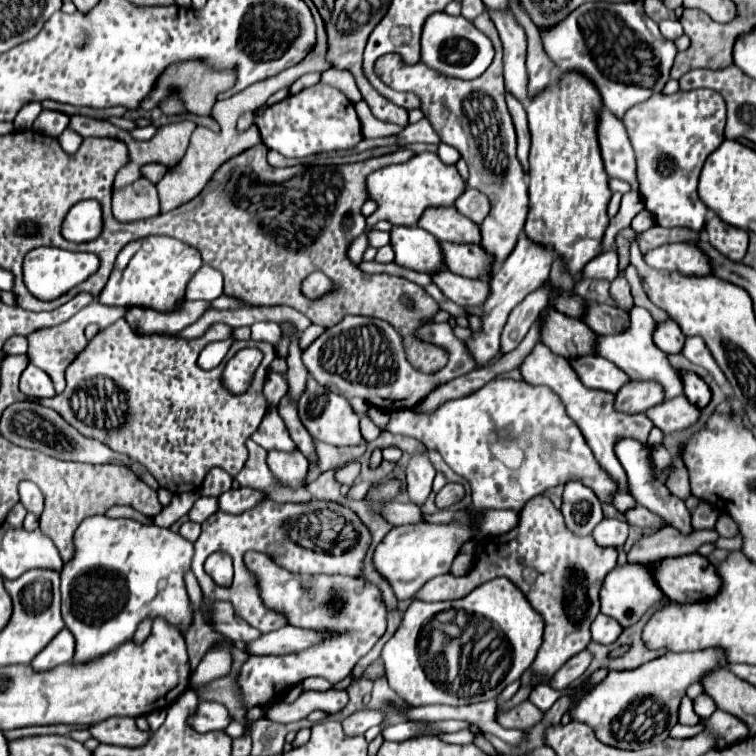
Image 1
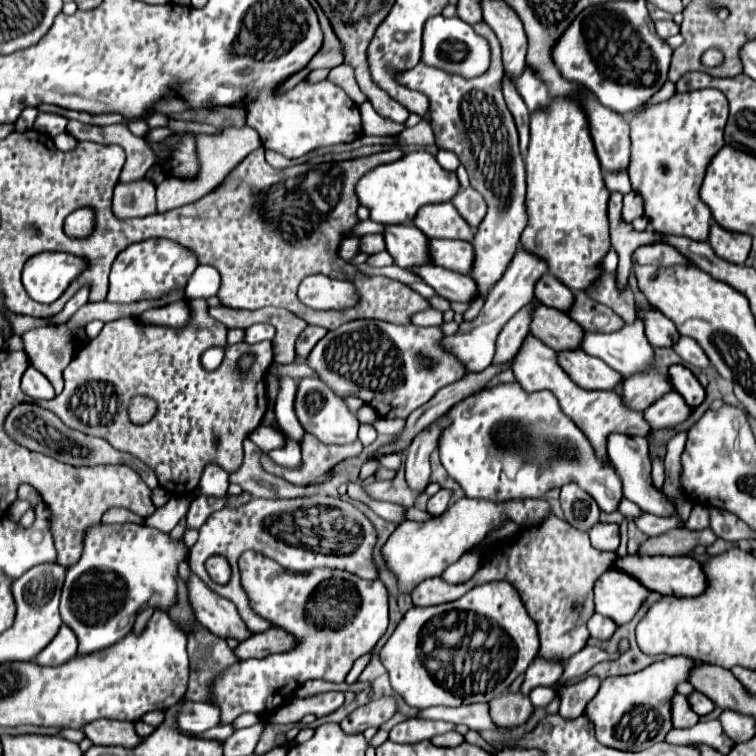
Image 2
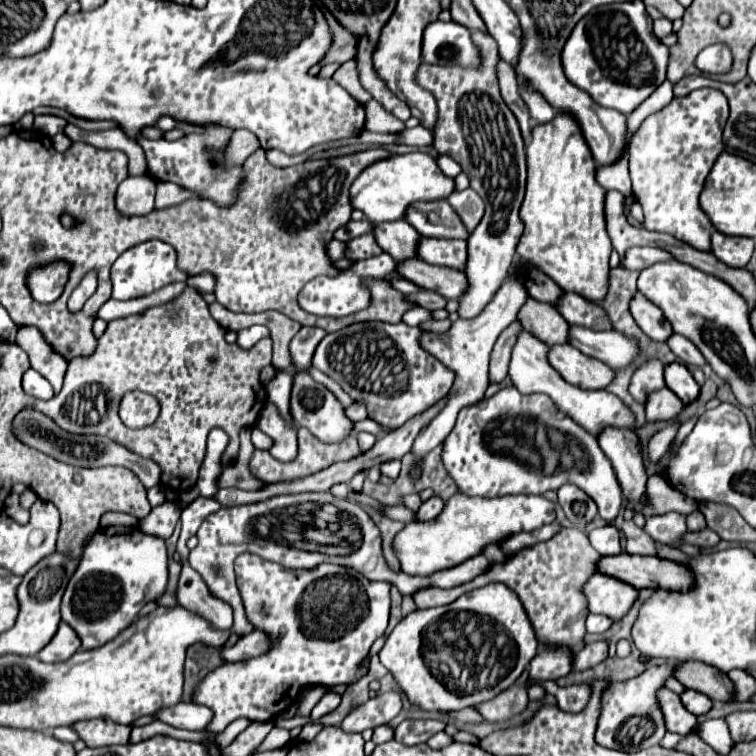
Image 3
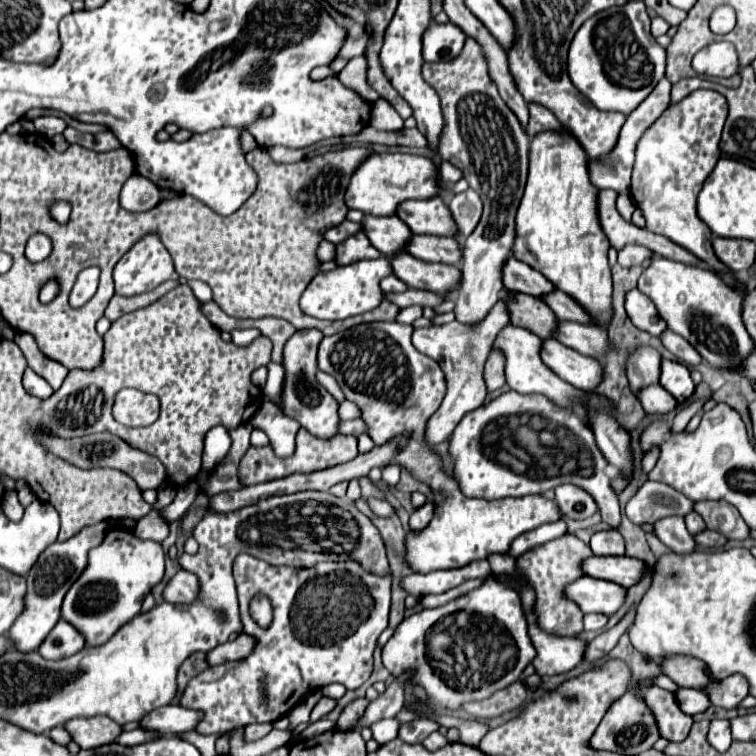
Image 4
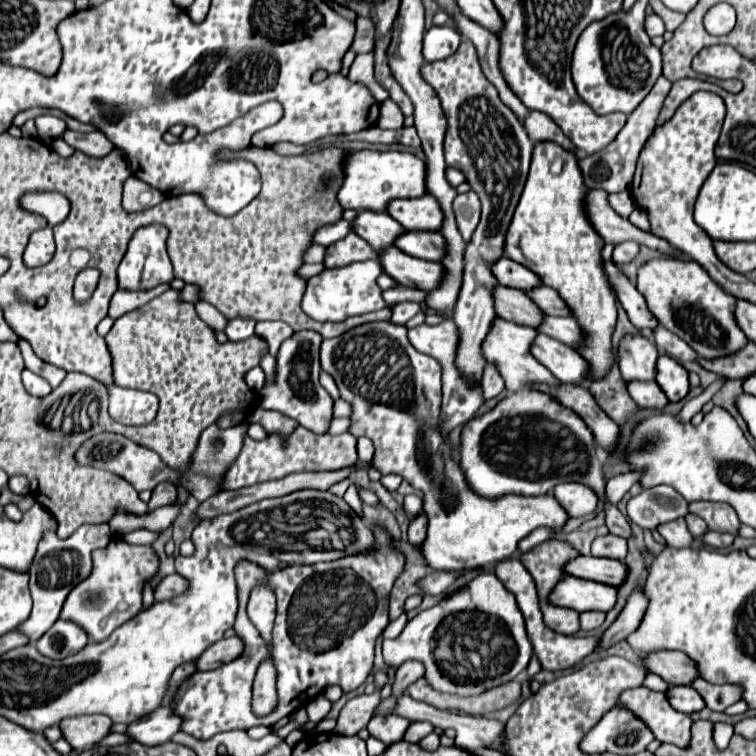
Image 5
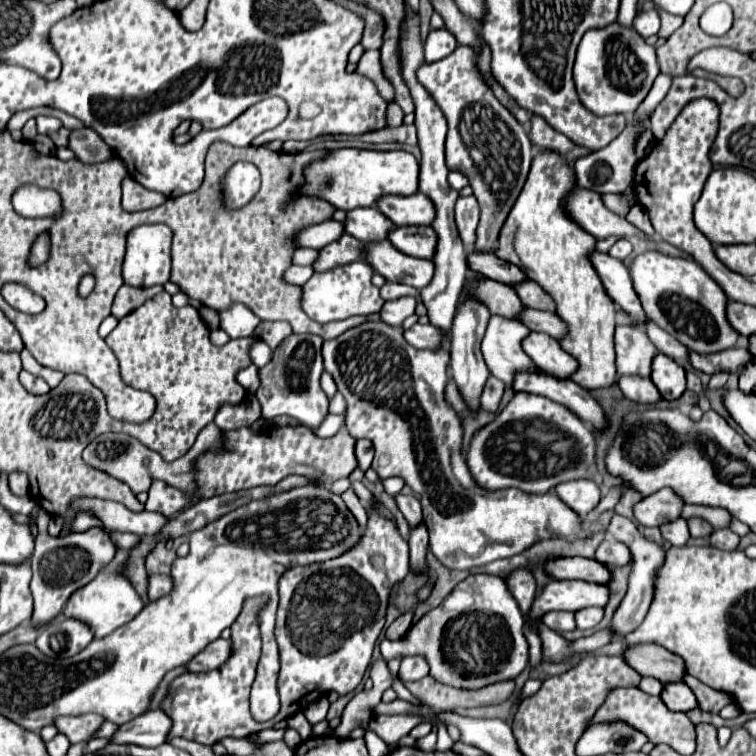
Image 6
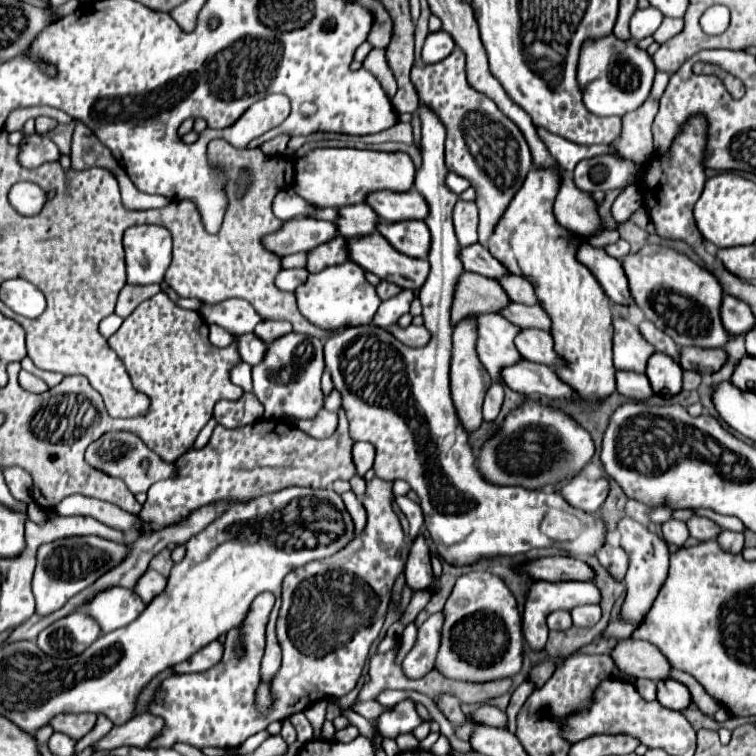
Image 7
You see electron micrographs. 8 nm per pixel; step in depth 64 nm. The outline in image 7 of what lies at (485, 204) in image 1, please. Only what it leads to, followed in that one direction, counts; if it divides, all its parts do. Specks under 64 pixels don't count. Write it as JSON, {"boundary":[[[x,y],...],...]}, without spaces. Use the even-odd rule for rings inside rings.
{"boundary":[[[458,200],[454,206],[454,228],[460,246],[472,246],[478,242],[476,228],[478,228],[478,206],[476,202]]]}

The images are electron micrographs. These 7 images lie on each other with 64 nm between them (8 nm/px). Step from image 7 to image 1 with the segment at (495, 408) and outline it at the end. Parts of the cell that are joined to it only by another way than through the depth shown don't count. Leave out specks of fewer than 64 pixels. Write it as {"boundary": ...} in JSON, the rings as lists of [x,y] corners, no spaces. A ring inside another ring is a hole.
{"boundary":[[[542,284],[538,290],[530,292],[508,316],[508,322],[504,326],[502,332],[502,340],[500,340],[500,348],[502,352],[510,352],[514,350],[520,340],[526,336],[526,332],[530,330],[530,326],[534,324],[534,320],[540,316],[540,312],[546,308],[550,300],[550,284]]]}

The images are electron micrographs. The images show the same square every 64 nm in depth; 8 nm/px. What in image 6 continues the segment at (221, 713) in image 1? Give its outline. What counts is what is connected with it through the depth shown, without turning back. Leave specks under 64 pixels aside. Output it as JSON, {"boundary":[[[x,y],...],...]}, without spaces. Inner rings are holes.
{"boundary":[[[148,710],[136,720],[122,724],[112,736],[114,744],[138,744],[138,746],[160,746],[170,734],[172,718],[164,710]]]}

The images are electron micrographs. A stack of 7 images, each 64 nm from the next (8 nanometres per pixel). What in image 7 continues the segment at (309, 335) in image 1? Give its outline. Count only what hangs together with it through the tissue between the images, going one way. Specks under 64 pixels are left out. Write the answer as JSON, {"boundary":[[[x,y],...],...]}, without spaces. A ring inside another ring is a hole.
{"boundary":[[[290,332],[268,346],[266,358],[252,368],[254,396],[264,406],[264,418],[306,418],[312,420],[324,406],[324,394],[320,390],[320,376],[324,372],[322,340],[306,334]],[[308,338],[308,340],[306,340]],[[300,346],[300,352],[298,352]],[[308,352],[308,356],[306,356]]]}

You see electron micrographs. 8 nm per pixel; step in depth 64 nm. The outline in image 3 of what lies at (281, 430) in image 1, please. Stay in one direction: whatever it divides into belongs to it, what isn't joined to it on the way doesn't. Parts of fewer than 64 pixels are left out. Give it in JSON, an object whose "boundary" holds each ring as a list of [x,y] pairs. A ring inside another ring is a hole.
{"boundary":[[[254,428],[252,430],[252,442],[254,442],[254,446],[258,450],[270,450],[272,444],[274,444],[274,440],[268,434],[264,434],[260,428]]]}

